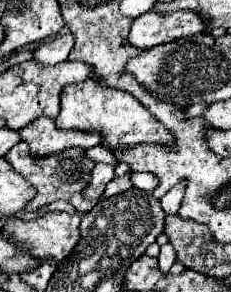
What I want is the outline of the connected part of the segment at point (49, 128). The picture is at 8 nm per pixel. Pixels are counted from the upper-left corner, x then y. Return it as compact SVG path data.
M39 117L19 131L21 139L27 141L29 153L33 157L49 157L53 153L61 153L71 147L89 149L101 143L101 137L93 137L93 133L61 133L55 129L53 119Z

